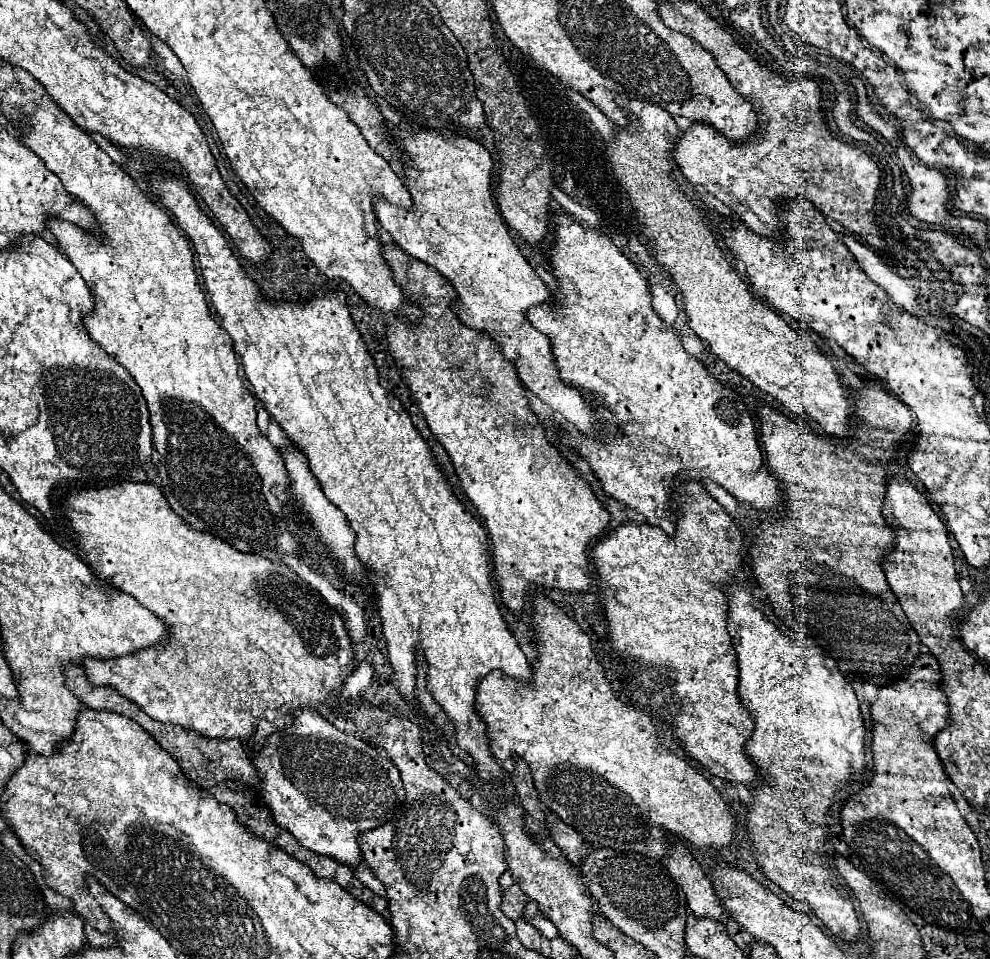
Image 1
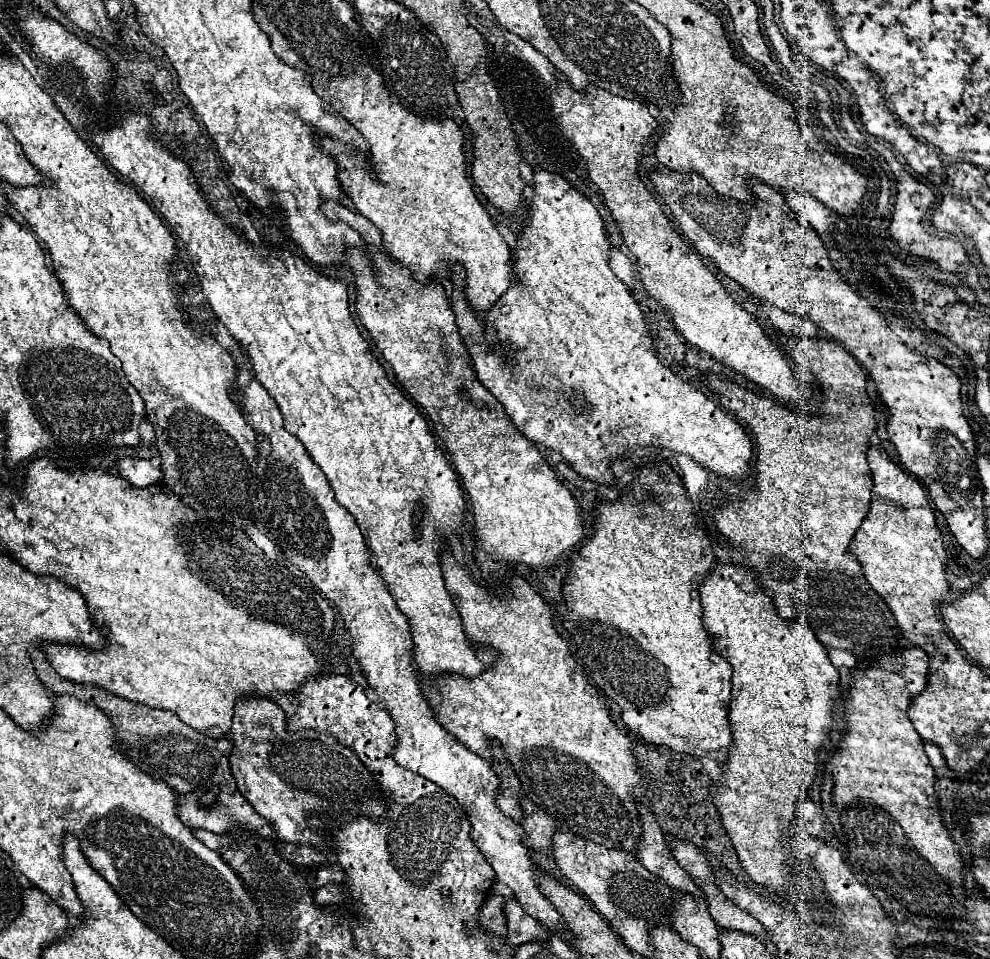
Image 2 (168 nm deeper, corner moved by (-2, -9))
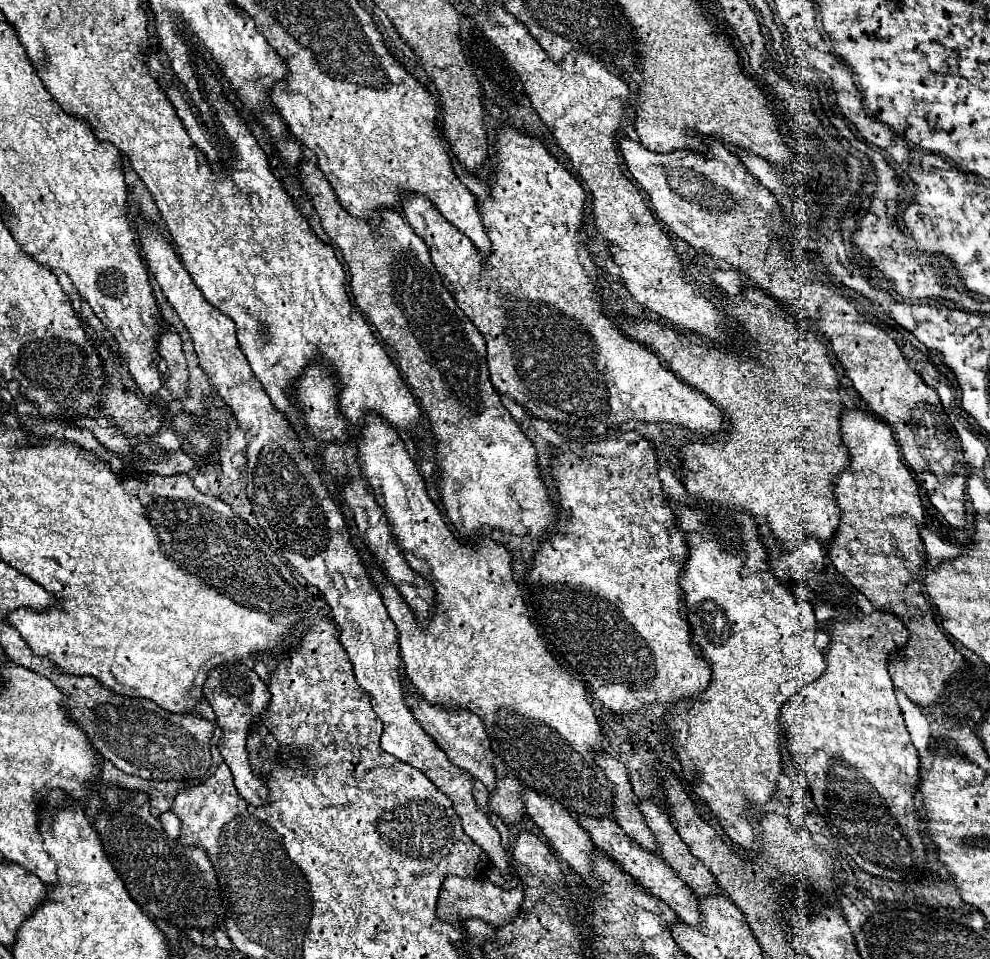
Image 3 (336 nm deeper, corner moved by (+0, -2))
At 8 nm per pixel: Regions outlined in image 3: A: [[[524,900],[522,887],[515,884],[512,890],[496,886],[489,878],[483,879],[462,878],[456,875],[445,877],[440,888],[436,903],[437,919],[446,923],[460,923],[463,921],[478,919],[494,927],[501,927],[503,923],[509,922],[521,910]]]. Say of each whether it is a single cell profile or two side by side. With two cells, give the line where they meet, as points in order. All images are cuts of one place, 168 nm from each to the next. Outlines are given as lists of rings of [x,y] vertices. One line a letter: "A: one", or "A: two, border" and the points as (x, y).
A: one

